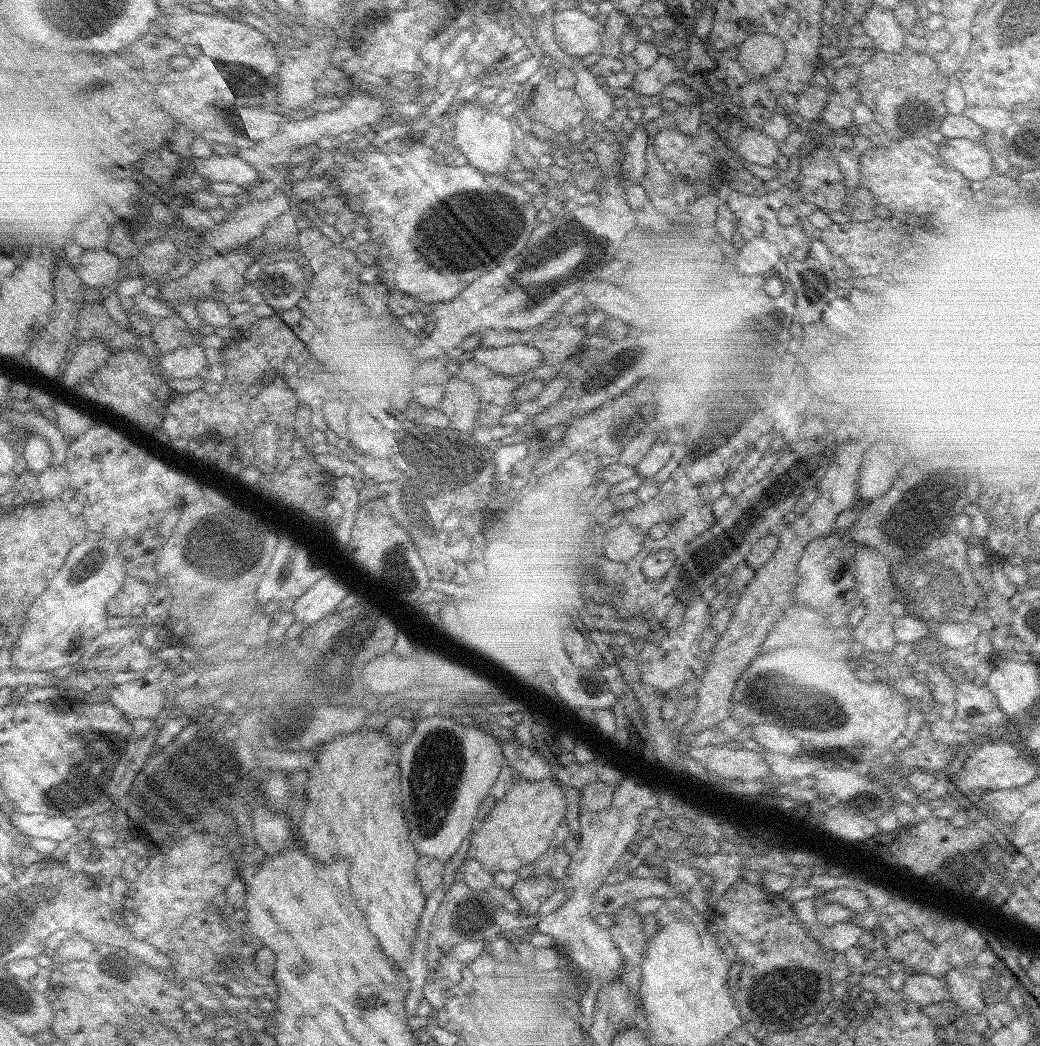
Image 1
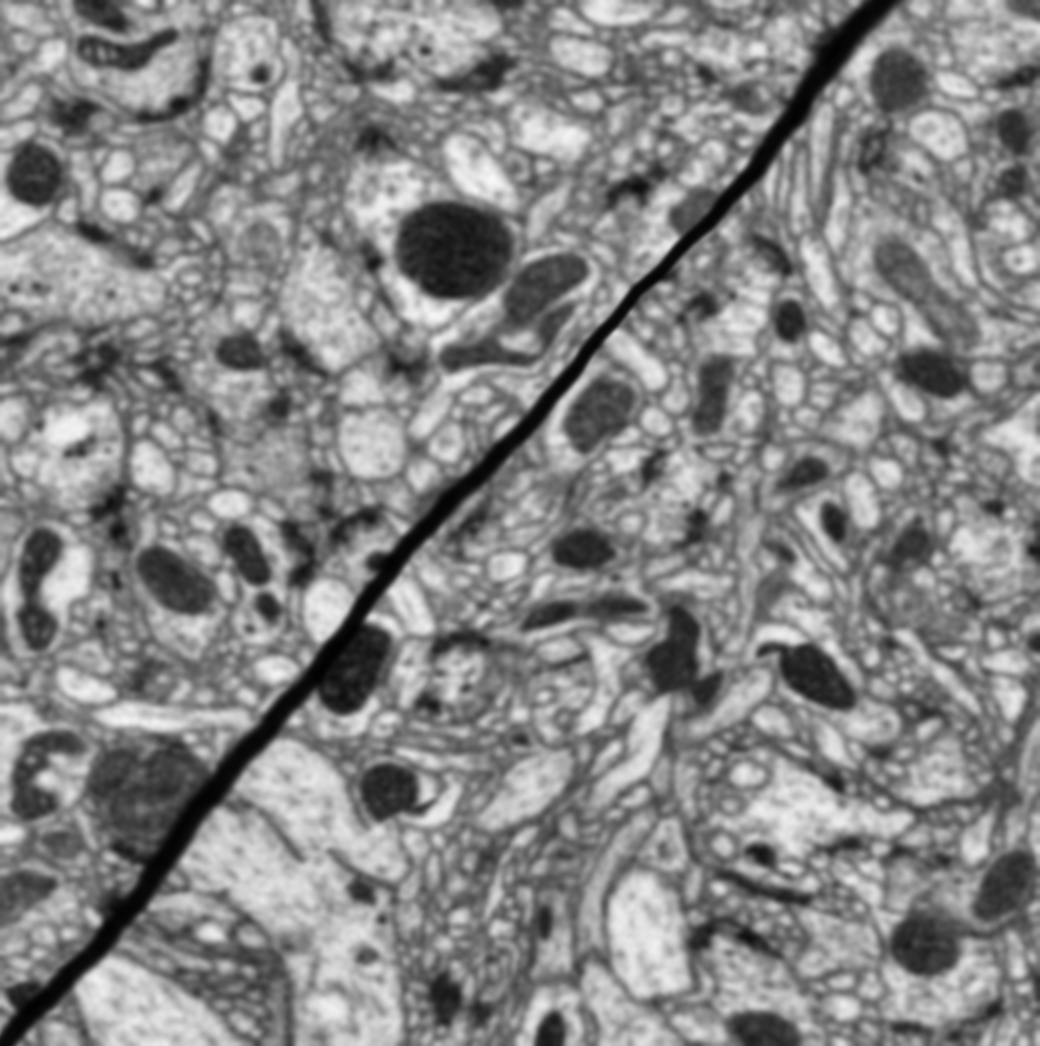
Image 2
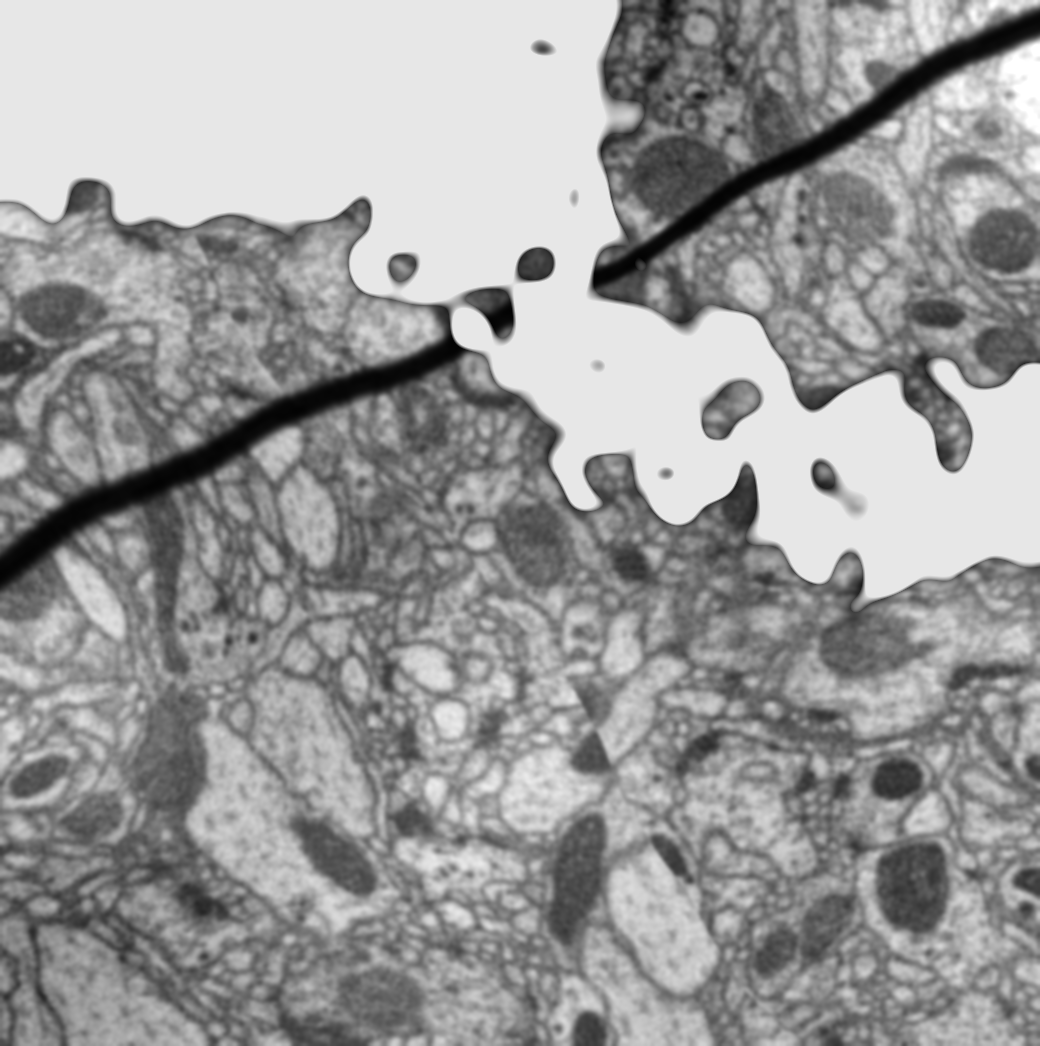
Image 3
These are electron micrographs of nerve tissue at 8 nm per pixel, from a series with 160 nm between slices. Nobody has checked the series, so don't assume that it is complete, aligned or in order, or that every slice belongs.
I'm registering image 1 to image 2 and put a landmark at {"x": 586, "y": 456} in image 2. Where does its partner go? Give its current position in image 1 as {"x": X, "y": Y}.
{"x": 605, "y": 456}

